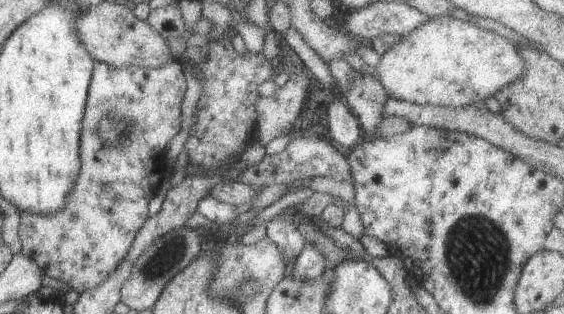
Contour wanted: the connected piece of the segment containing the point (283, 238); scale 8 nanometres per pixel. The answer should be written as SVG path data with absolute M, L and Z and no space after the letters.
M275 217L266 222L266 237L271 243L275 243L281 249L283 255L283 263L288 265L293 259L297 261L297 257L301 255L305 239L299 233L295 224L296 218Z

